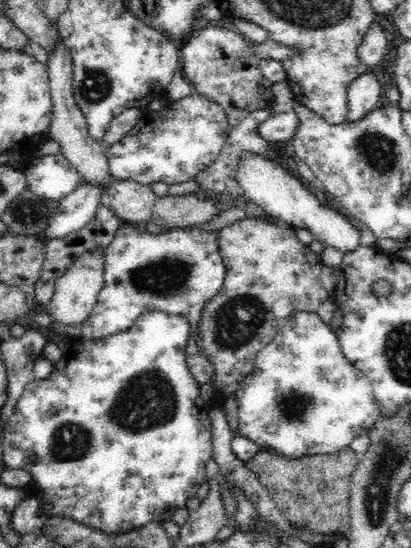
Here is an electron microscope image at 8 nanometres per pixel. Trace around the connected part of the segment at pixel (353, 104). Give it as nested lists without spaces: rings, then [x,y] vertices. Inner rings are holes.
[[[374,72],[354,80],[347,89],[348,116],[346,116],[346,121],[362,121],[362,118],[365,118],[378,106],[381,92],[382,86]]]

